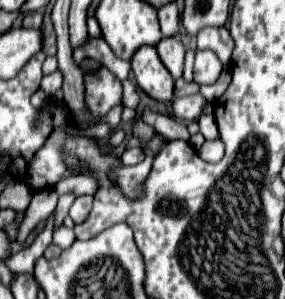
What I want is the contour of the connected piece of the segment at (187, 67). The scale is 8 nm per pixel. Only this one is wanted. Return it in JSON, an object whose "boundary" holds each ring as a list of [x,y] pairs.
{"boundary":[[[188,49],[185,54],[184,61],[184,70],[183,70],[183,78],[186,81],[193,80],[193,68],[194,68],[194,58],[195,58],[195,50]]]}

